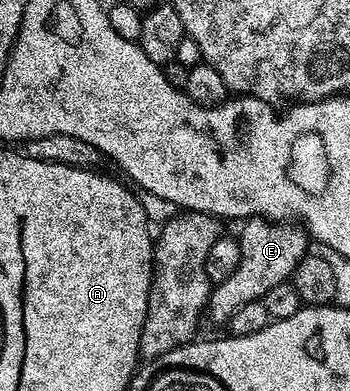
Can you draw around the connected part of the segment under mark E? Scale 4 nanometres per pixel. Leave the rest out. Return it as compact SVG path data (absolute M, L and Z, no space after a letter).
M247 218L241 223L242 234L237 235L240 243L240 264L228 280L217 283L210 291L208 318L214 322L229 323L236 308L243 304L261 302L262 297L276 284L289 282L294 277L294 270L303 257L308 254L305 230L294 224L271 224L265 218Z

